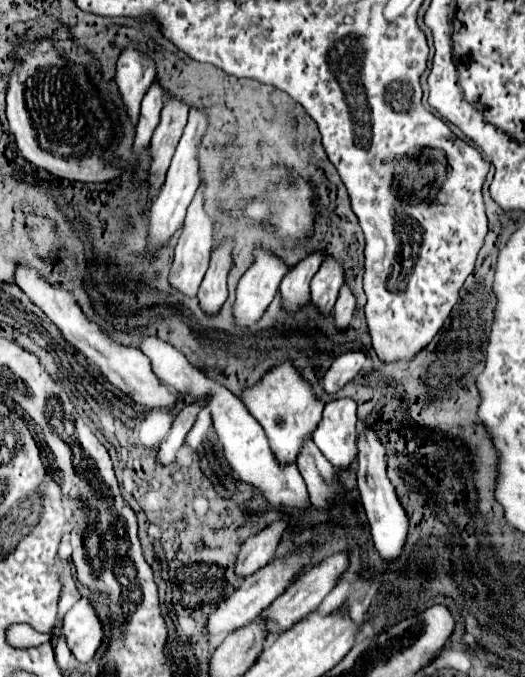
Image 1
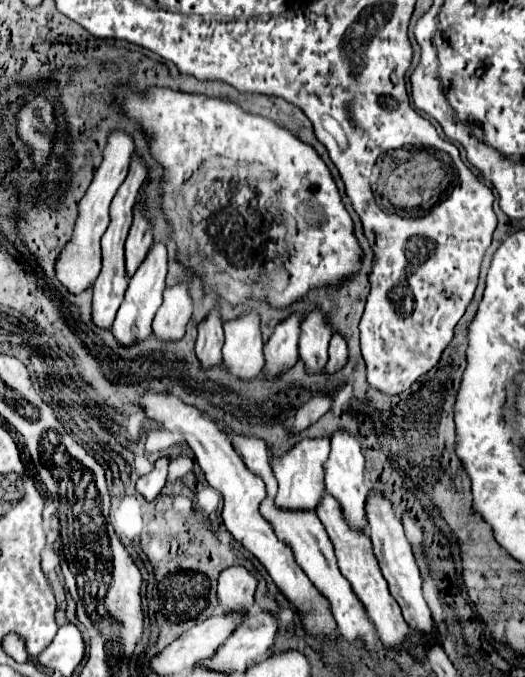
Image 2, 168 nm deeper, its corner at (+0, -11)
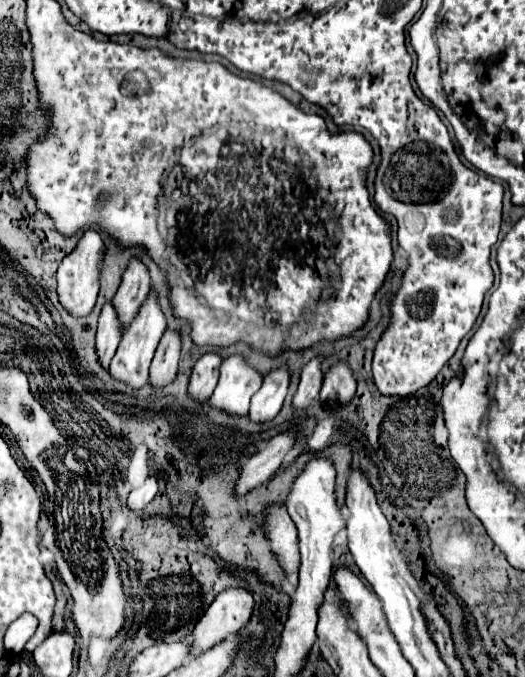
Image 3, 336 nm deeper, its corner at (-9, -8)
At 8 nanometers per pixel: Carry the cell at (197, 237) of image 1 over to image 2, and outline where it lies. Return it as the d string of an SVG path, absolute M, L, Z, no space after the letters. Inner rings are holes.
M186 279L164 289L164 301L154 317L152 329L160 339L180 339L192 317L194 305L190 297L190 283Z

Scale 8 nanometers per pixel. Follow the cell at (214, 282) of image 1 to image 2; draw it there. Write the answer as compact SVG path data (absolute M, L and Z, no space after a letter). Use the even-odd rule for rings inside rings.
M214 307L204 321L198 325L198 341L196 341L196 355L204 367L212 367L222 361L222 345L224 345L224 331L220 309Z

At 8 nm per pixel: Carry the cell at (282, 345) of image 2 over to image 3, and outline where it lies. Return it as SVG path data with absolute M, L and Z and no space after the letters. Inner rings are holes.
M285 366L267 374L261 388L257 390L257 394L251 400L249 420L257 422L257 424L273 420L283 406L287 386L289 386L289 372Z

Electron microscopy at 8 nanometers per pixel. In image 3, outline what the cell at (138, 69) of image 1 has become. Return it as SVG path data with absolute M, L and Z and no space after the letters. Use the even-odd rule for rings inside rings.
M89 230L79 240L75 252L69 254L67 260L61 262L57 270L57 298L59 298L59 304L65 308L65 312L73 318L89 316L95 306L97 292L99 292L99 268L101 268L103 248L105 244L103 244L101 234L97 230Z

